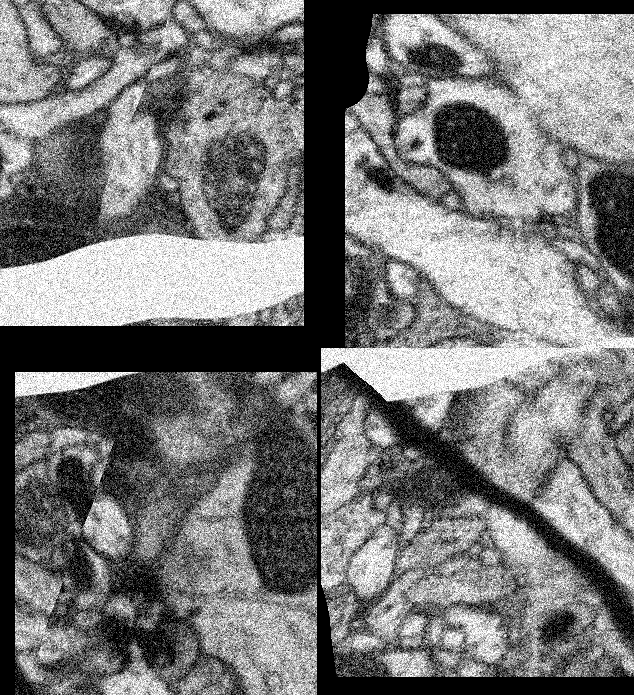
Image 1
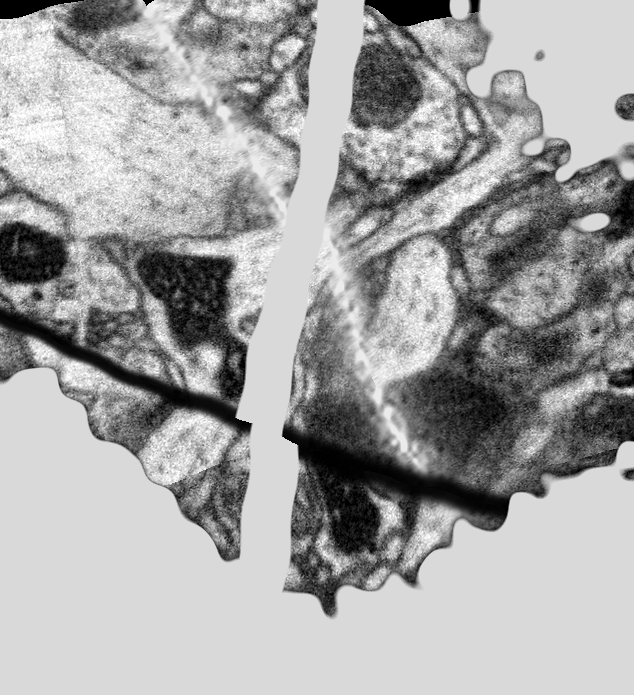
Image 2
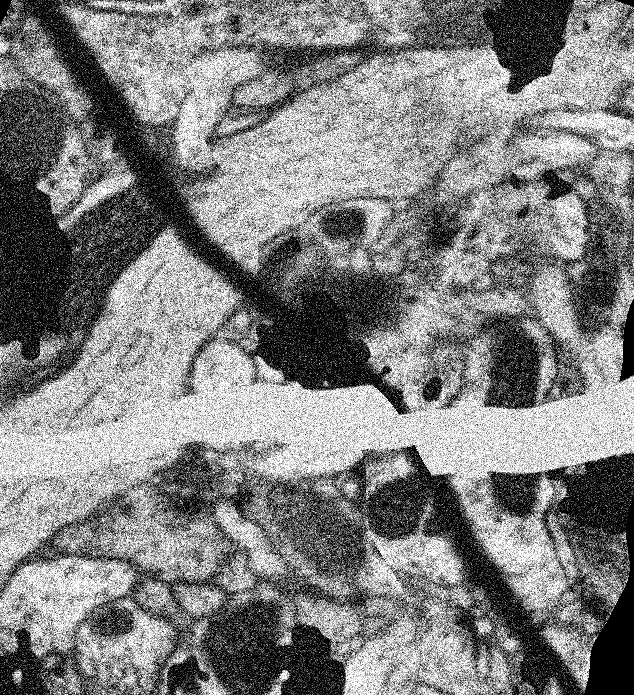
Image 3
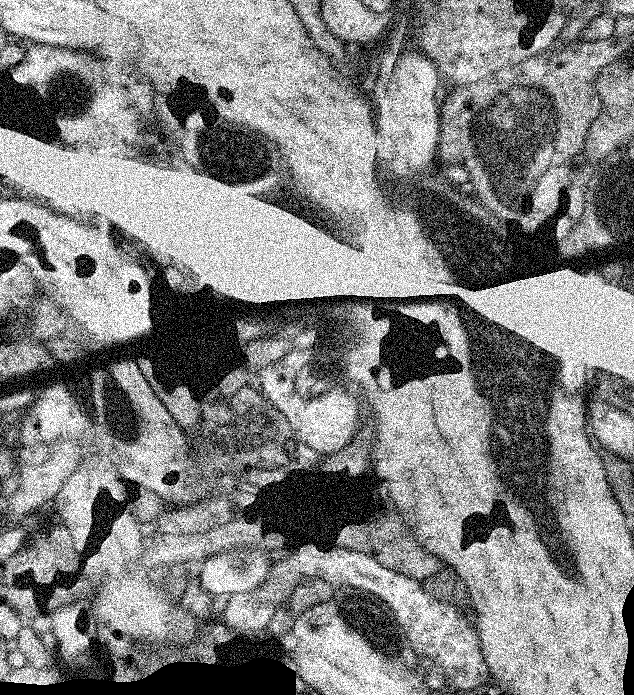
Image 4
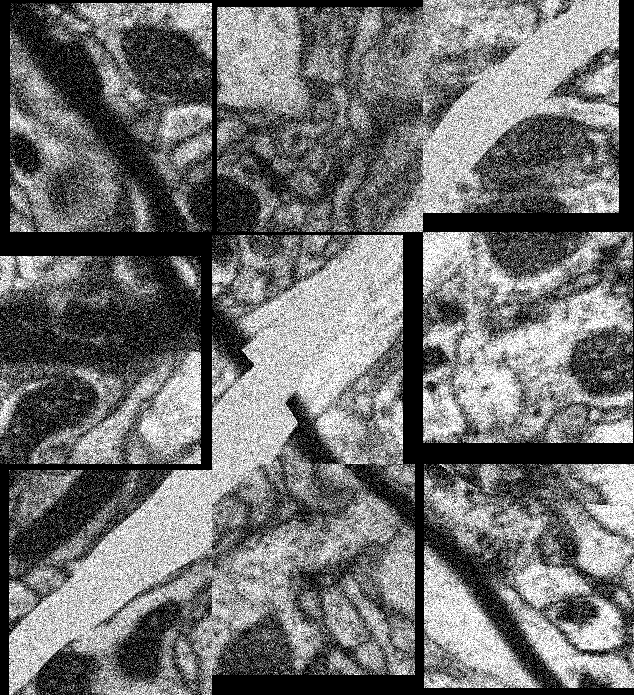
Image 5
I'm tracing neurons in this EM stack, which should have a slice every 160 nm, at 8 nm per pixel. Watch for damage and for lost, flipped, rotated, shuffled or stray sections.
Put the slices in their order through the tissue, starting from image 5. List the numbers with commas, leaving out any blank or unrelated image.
5, 2, 1, 4, 3

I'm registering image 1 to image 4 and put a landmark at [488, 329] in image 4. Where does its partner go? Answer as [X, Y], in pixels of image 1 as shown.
[267, 455]

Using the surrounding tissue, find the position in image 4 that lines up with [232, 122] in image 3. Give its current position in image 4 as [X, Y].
[367, 73]

